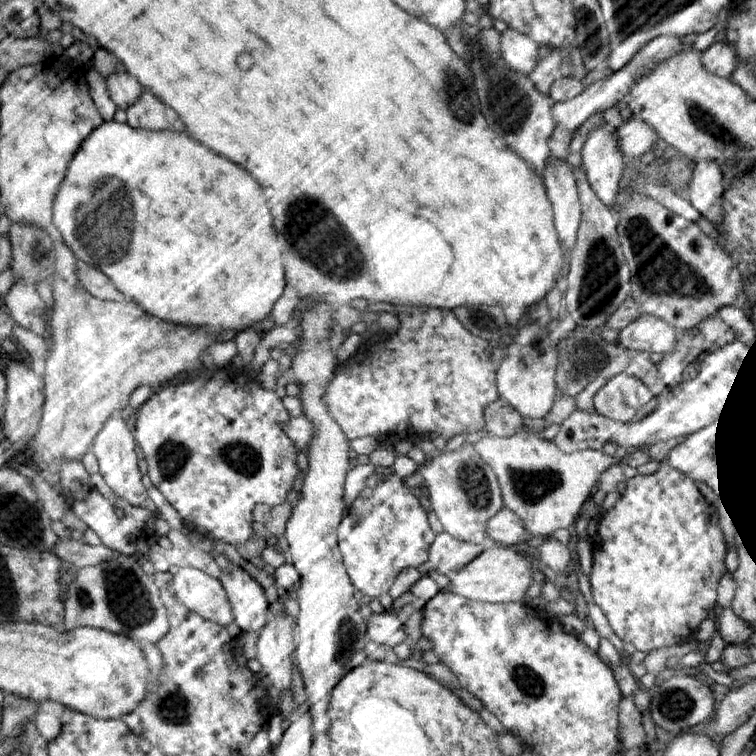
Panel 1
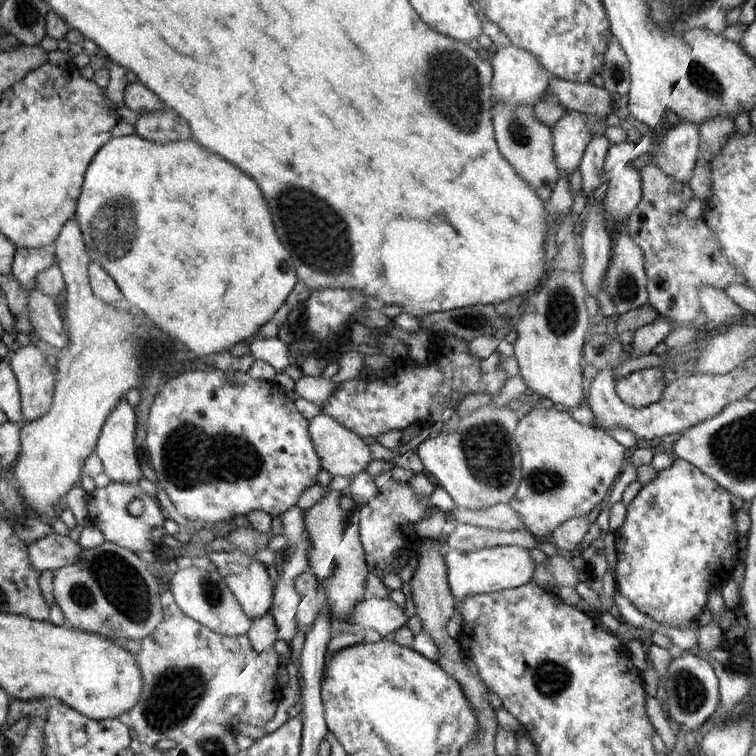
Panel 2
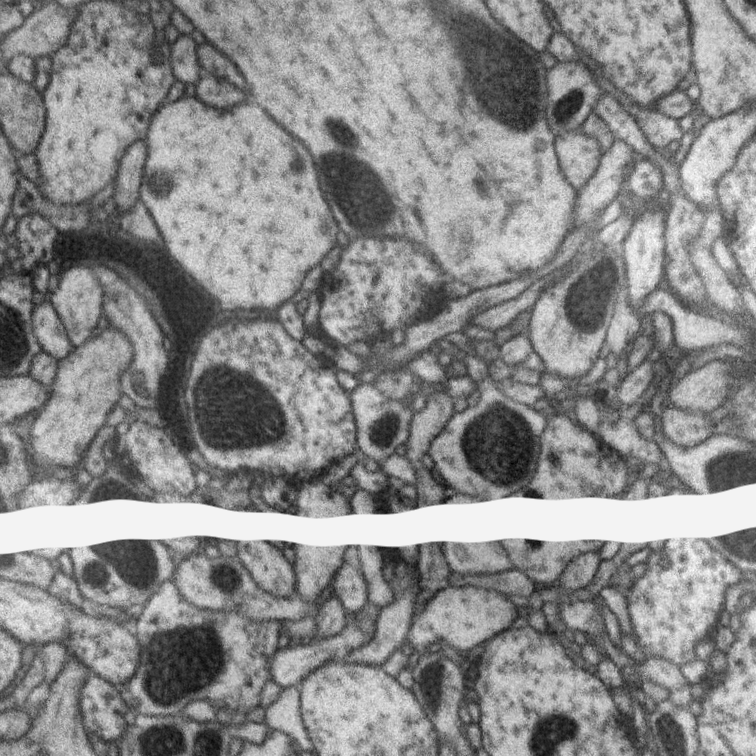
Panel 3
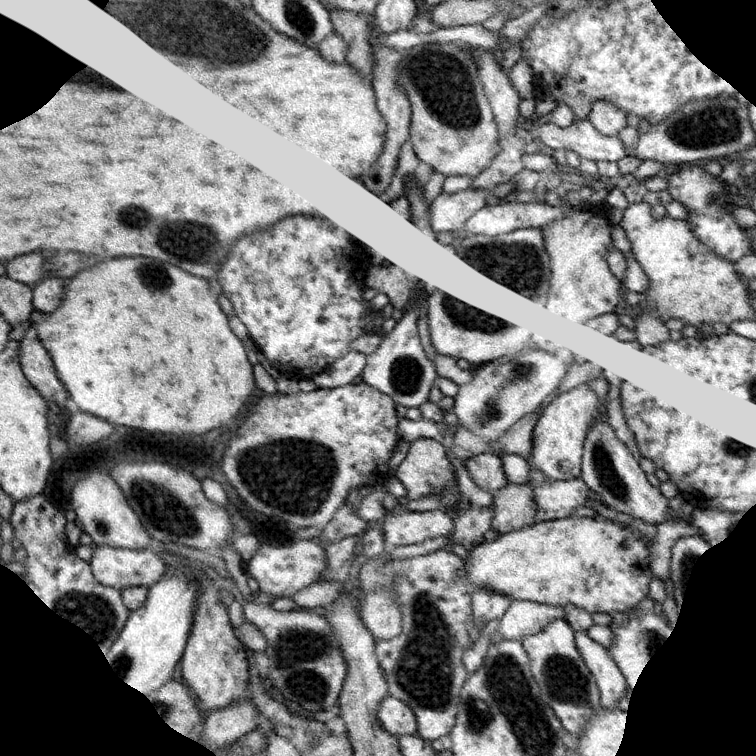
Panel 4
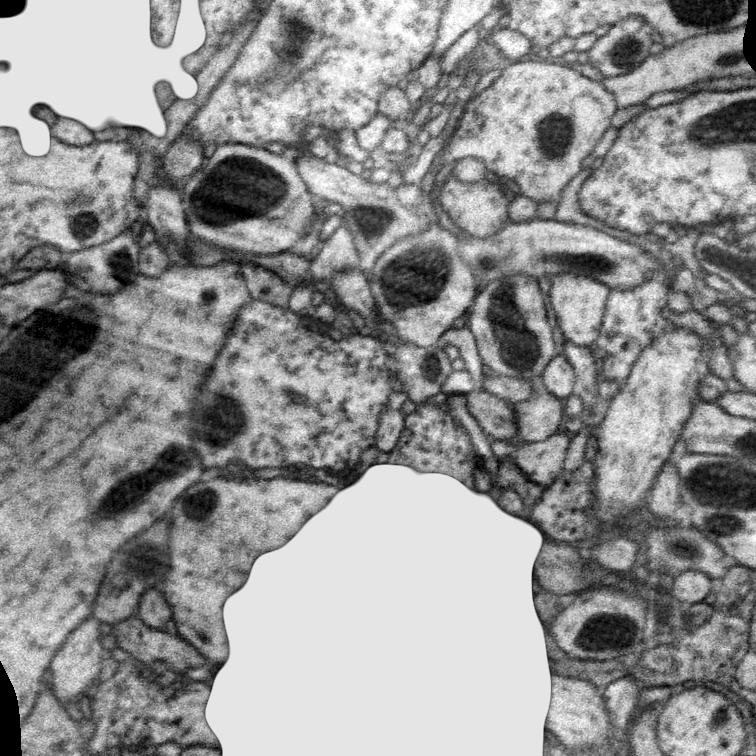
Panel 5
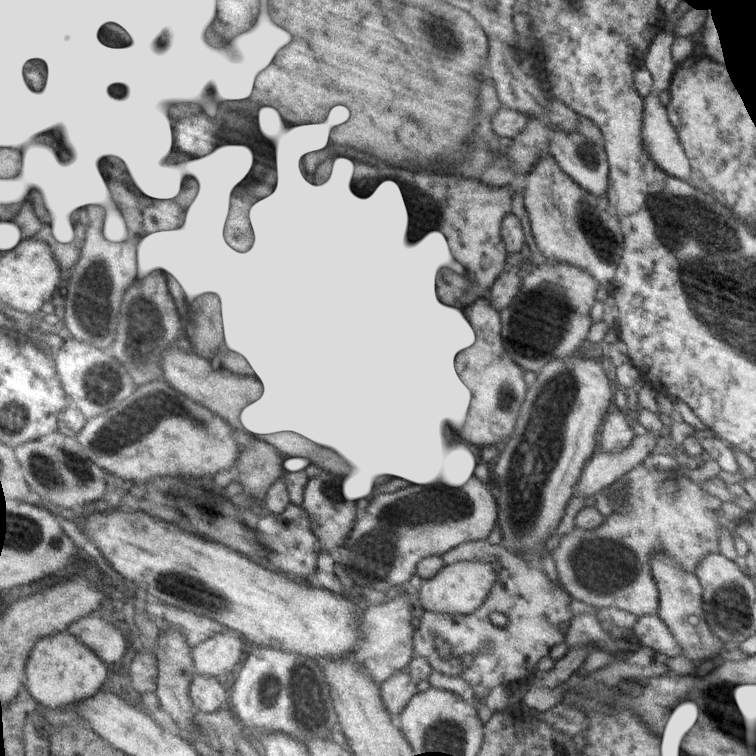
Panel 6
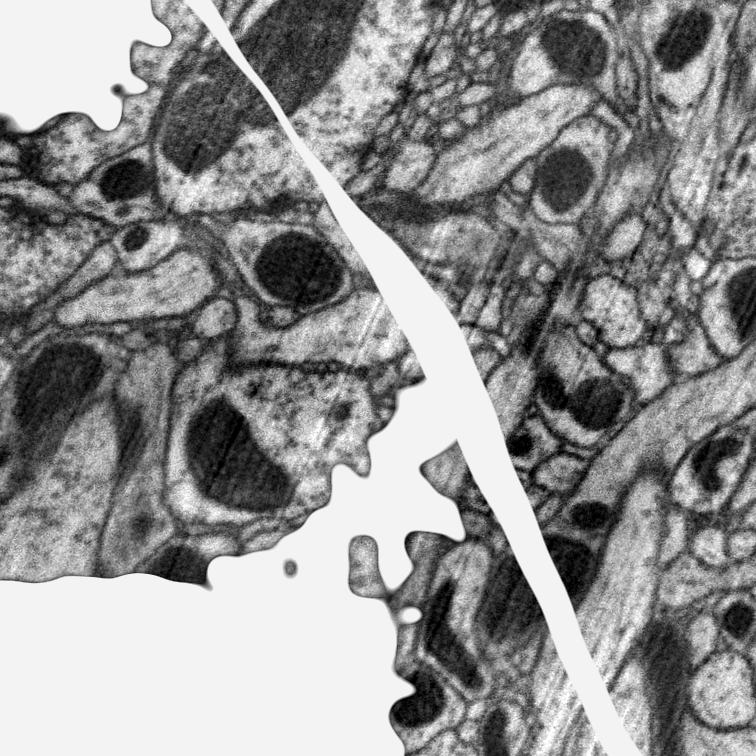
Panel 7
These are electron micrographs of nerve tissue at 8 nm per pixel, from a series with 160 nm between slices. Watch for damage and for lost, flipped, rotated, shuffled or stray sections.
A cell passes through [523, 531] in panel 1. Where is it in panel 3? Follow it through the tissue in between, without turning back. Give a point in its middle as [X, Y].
[468, 553]

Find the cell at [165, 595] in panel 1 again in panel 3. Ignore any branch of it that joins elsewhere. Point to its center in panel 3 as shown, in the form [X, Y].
[188, 653]

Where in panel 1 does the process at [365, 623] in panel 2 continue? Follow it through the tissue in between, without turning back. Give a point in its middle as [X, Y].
[384, 628]

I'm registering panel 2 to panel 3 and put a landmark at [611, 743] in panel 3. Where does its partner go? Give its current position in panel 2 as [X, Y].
[624, 689]

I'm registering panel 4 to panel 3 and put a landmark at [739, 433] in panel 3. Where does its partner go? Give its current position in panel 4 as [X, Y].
[663, 83]

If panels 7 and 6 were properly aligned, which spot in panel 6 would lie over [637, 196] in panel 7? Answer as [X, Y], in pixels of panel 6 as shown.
[567, 634]

